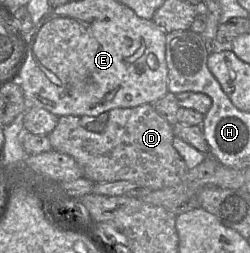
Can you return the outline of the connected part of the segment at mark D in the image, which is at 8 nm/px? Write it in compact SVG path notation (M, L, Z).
M142 104L134 108L114 108L97 116L62 116L48 138L53 150L73 157L85 178L94 183L126 180L151 190L177 185L189 170L184 159L173 146L173 126L152 106Z

